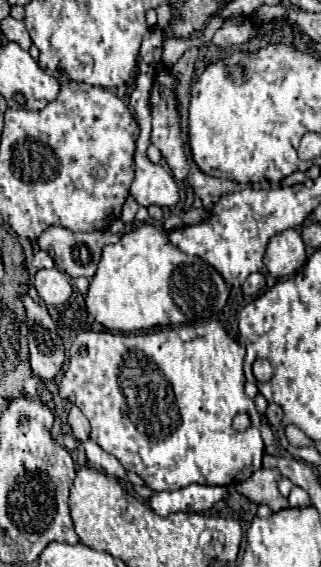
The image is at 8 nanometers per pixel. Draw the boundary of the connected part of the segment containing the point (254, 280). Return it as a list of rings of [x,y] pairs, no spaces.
[[[252,273],[252,275],[244,281],[242,291],[244,291],[246,295],[258,295],[264,287],[266,287],[266,277],[264,277],[262,273]]]

